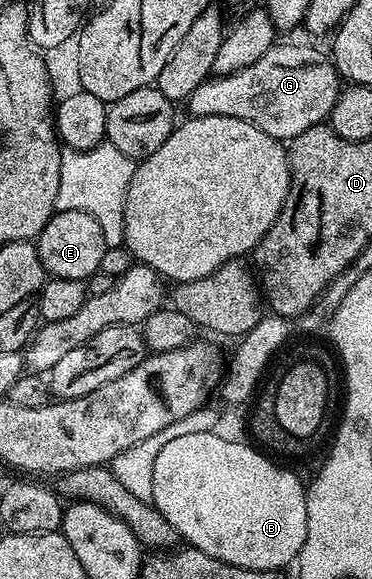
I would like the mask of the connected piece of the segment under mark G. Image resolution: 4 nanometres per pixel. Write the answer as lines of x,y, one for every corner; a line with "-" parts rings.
274,43
263,59
243,71
226,77
210,76
189,96
188,112
195,117
243,119
282,143
303,135
313,125
322,124
343,88
337,70
309,45
281,44

